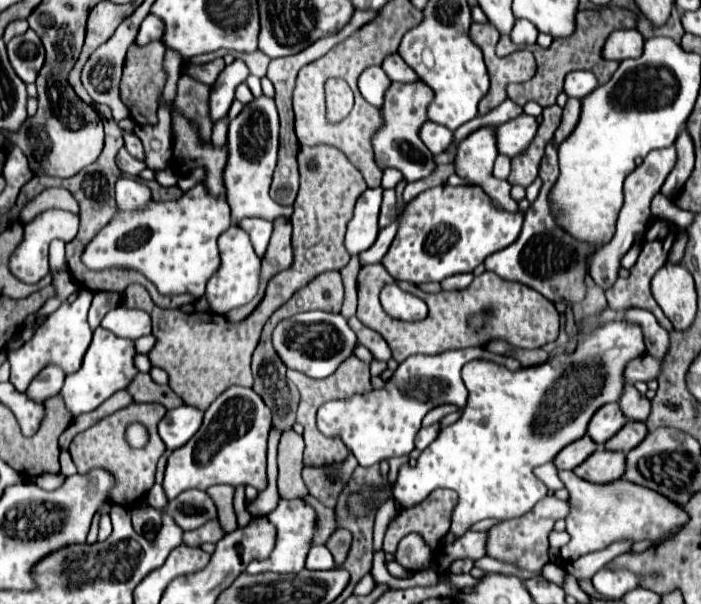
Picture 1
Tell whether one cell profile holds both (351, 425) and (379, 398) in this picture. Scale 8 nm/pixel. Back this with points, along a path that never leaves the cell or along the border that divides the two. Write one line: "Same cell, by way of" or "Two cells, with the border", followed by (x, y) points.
Same cell, by way of (367, 413)

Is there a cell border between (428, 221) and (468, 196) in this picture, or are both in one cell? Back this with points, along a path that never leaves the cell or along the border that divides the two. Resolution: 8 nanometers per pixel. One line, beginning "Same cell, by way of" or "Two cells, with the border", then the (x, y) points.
Same cell, by way of (428, 222), (450, 216)

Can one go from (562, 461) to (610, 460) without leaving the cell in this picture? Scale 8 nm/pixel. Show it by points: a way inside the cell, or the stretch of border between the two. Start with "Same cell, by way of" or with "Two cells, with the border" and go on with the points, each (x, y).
Two cells, with the border (573, 471), (576, 470), (578, 465), (582, 465), (592, 453), (595, 453), (599, 446)

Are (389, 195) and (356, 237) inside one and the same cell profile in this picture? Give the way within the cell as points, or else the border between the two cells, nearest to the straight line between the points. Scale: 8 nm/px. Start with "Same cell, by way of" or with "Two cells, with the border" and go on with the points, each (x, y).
Two cells, with the border (380, 229), (379, 218), (380, 209), (382, 207), (384, 190)

